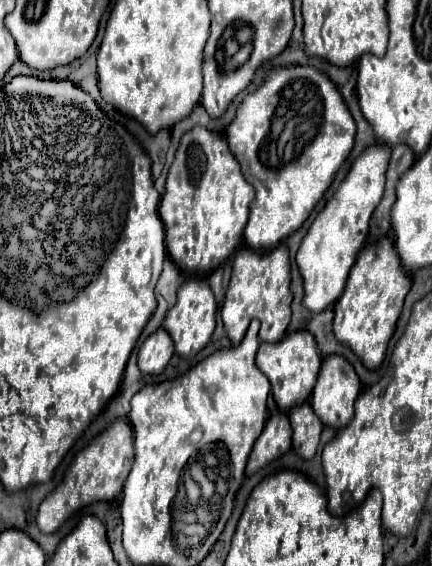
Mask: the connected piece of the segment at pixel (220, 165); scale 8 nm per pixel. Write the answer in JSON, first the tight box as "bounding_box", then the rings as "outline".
{"bounding_box":[159,126,253,274],"outline":[[[203,126],[189,130],[175,154],[159,204],[169,258],[185,272],[209,274],[217,270],[243,238],[251,198],[253,188],[243,178],[227,140]]]}

